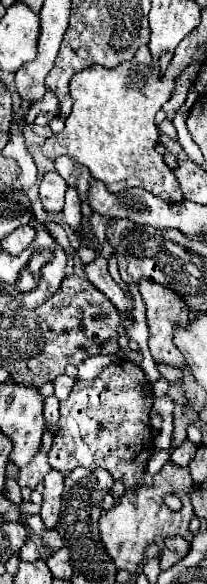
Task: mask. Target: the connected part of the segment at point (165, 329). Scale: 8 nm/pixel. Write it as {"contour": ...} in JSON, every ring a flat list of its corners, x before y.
{"contour":[[139,282,137,284,141,296,143,296,143,302,145,302,145,308,147,308,147,324,149,324,149,350,151,350,151,356,155,362,163,362,163,364,169,364,169,366,177,366,177,368,183,368,185,366,185,360,183,356,179,354,177,346,173,344,173,334,179,326,187,326,189,322,189,306,179,298,175,296,173,290,167,290,165,286,159,286,157,282]]}

